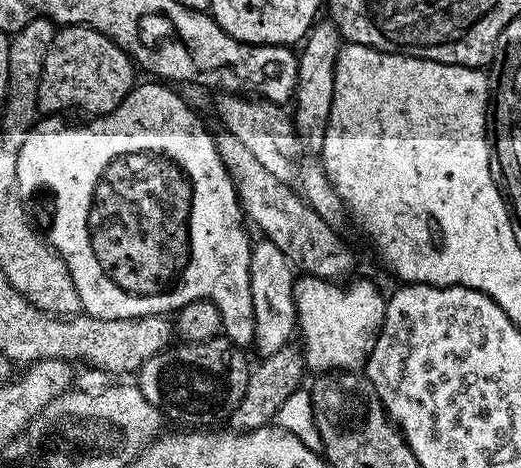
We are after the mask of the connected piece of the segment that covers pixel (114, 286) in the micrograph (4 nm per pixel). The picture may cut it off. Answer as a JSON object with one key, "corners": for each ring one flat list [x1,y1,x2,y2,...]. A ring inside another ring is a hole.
{"corners":[[160,81,141,82,133,86,132,91,114,110,103,118,96,117,85,127,71,127,63,123,60,117,44,117,19,140,16,151,18,161,18,189,25,197,48,194,52,198,52,239,50,246,57,255,64,258,68,272,72,274,74,285,78,289,80,306,83,314,93,315,99,319,137,319,147,315,166,315,180,312,191,302,211,300,220,310,222,331,227,338,237,345,252,343,254,337,254,301,250,289,250,265,252,264,252,247,248,235,240,224,242,206,236,194,236,187,228,175,226,165,216,148,215,138,200,124,200,119,188,108,188,103,171,86],[76,203,89,203,97,211,72,211]]}

